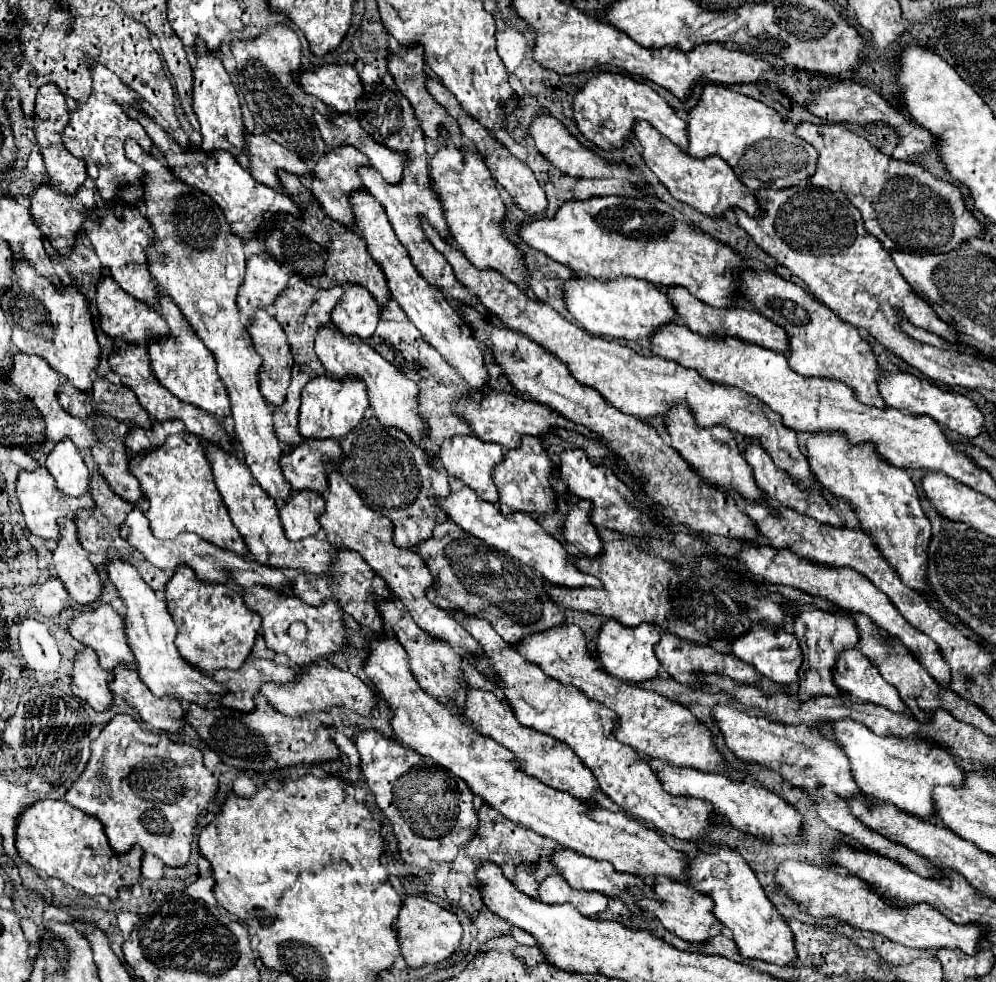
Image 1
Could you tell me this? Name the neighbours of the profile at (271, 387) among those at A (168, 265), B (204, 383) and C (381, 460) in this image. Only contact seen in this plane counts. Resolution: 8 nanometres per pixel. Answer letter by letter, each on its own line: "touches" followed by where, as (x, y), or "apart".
A: touches (260, 367)
B: apart
C: apart

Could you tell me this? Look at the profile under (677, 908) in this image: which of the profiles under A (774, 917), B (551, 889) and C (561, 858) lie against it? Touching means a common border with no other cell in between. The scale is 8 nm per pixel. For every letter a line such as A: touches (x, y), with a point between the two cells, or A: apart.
A: touches (712, 904)
B: apart
C: touches (649, 897)

